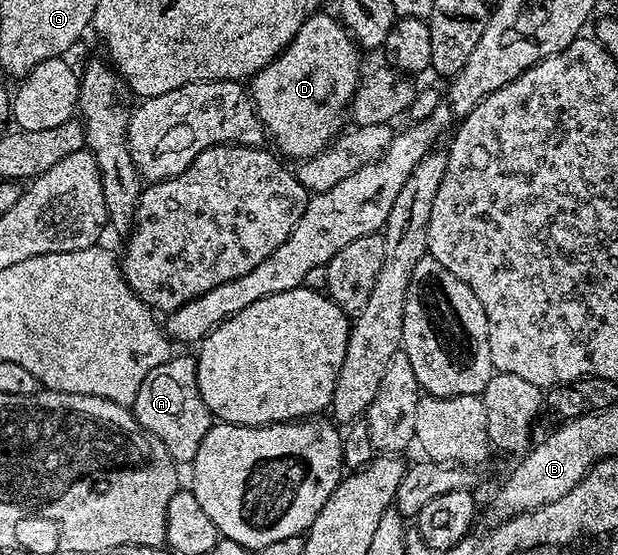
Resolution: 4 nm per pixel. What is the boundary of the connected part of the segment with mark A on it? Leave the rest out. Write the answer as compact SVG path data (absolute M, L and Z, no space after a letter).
M173 356L167 362L158 364L158 368L142 380L130 409L139 426L157 438L177 464L192 463L198 444L202 444L206 432L214 425L212 413L206 408L196 387L196 359L192 356Z

